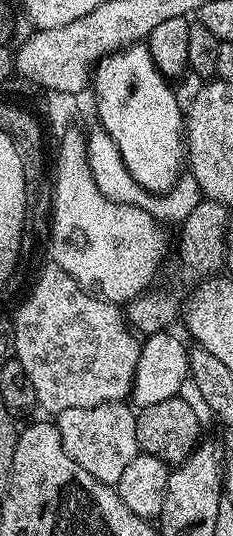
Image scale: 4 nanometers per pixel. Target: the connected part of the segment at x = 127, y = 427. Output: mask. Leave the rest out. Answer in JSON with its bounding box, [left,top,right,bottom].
[54,401,140,485]

